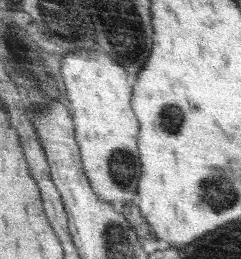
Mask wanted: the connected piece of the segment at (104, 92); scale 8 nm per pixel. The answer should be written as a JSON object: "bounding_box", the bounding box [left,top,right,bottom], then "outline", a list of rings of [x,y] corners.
{"bounding_box":[60,51,140,204],"outline":[[[74,51],[61,59],[60,77],[64,77],[65,94],[70,102],[71,116],[75,124],[75,140],[82,152],[83,169],[91,185],[101,200],[111,204],[129,204],[136,202],[138,196],[138,177],[140,177],[139,149],[136,149],[138,120],[130,109],[132,85],[128,83],[128,72],[124,71],[116,61],[112,61],[104,51]]]}

